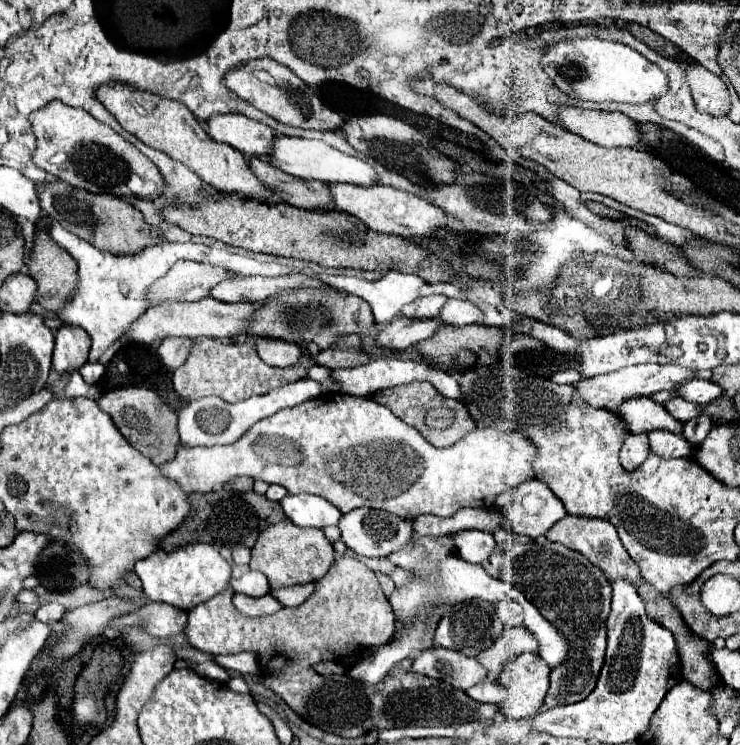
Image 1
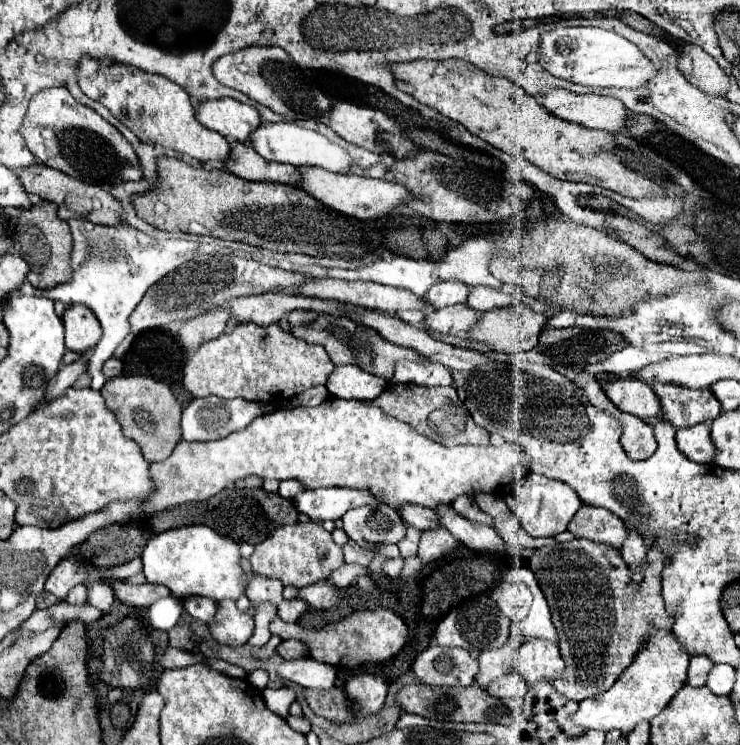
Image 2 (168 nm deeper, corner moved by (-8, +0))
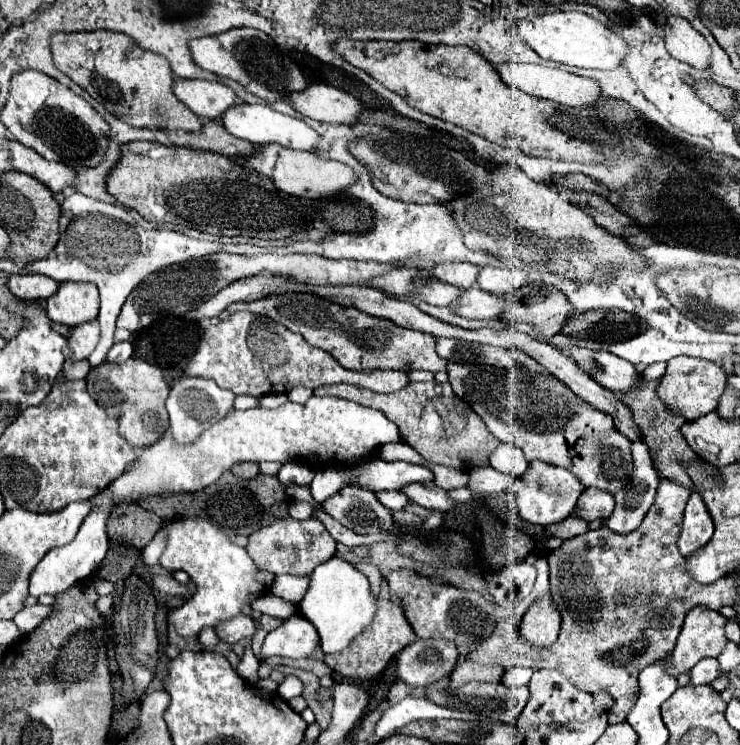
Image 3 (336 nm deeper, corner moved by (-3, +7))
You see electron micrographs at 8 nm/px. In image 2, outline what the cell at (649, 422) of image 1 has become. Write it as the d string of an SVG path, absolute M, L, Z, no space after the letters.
M614 378L602 386L610 402L616 404L622 412L636 414L646 422L662 418L660 402L646 382L638 382L636 378Z

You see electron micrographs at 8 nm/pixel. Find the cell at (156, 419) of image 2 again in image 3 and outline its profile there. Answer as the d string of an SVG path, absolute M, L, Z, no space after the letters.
M127 359L125 363L103 363L87 375L89 395L105 407L107 415L119 421L119 433L133 447L149 447L157 443L169 429L169 417L165 411L165 401L169 397L169 387L163 379L159 367L143 359Z

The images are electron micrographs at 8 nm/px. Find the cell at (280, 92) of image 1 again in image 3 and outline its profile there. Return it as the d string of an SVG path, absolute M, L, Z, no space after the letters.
M233 29L221 35L213 35L213 37L201 37L201 39L193 39L189 43L193 61L219 75L219 77L229 77L237 83L241 83L249 93L261 97L267 103L275 103L279 99L287 99L291 93L295 91L305 91L307 89L307 81L301 73L301 69L289 59L287 53L283 53L275 41L257 31L257 29Z

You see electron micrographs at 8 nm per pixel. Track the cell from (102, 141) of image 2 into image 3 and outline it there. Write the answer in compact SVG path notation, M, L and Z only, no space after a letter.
M37 71L13 75L7 105L1 109L1 121L19 143L35 149L45 159L65 163L73 169L79 169L87 159L105 153L111 133L107 121L83 97Z

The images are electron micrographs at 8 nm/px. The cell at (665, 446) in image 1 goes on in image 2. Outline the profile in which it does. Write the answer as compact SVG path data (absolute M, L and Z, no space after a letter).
M698 424L694 428L682 428L676 432L676 444L682 454L698 464L712 464L716 456L716 446L710 438L710 426Z

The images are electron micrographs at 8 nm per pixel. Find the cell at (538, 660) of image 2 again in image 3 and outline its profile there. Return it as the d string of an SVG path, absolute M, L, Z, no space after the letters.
M549 595L531 605L521 621L521 637L533 647L551 647L559 635L559 611Z

